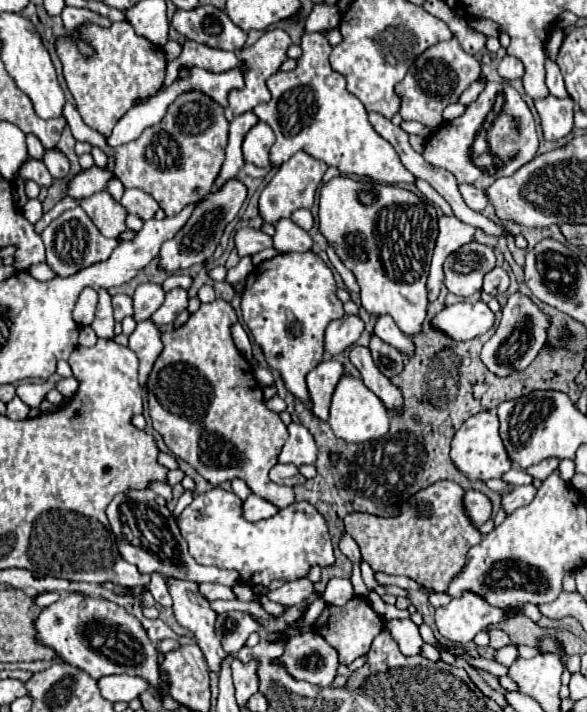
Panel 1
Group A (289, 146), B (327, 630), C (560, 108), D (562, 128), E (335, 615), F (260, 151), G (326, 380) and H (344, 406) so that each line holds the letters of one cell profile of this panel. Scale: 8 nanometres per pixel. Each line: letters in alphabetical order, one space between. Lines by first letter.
A
B E
C D
F
G
H

